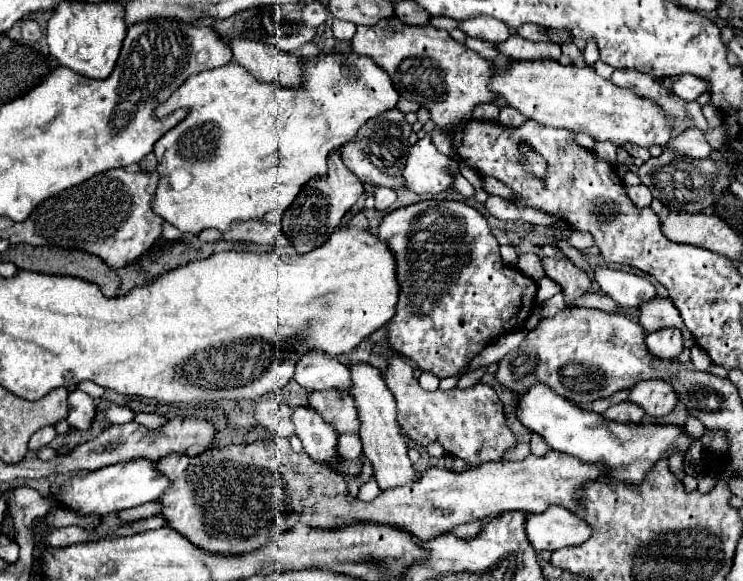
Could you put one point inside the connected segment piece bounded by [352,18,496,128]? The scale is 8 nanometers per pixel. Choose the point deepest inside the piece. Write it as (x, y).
(428, 66)

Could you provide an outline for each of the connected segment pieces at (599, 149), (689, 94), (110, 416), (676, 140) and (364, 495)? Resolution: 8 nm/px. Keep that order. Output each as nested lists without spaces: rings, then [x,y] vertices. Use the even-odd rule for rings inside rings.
[[[596,142],[596,146],[594,146],[594,152],[600,158],[606,158],[610,164],[616,164],[616,150],[618,150],[618,146],[612,142]]]
[[[682,76],[672,82],[672,92],[682,100],[696,100],[702,92],[706,92],[706,84],[694,76]]]
[[[108,404],[104,408],[104,418],[110,422],[110,424],[124,424],[124,422],[132,422],[134,418],[134,412],[126,406],[118,406],[118,404]]]
[[[698,128],[684,130],[682,134],[670,138],[670,142],[666,146],[680,154],[690,156],[690,158],[706,158],[712,152],[712,146],[706,142],[704,132],[700,132]]]
[[[370,476],[370,480],[364,482],[364,484],[360,486],[360,490],[358,490],[358,498],[360,498],[362,502],[374,500],[378,494],[380,494],[380,488],[378,488],[378,482],[374,480],[374,476]]]

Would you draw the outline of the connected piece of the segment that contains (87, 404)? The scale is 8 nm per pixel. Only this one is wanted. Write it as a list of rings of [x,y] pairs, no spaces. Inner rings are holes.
[[[72,390],[68,396],[68,424],[78,430],[88,430],[94,418],[96,406],[90,394],[82,390]]]

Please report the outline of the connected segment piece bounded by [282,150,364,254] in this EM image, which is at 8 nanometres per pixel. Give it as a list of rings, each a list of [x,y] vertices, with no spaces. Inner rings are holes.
[[[332,150],[328,156],[328,174],[322,178],[312,178],[302,186],[296,200],[282,216],[282,232],[288,236],[296,252],[310,252],[330,238],[330,234],[338,228],[342,216],[356,204],[362,192],[362,182],[344,166],[338,150]]]

